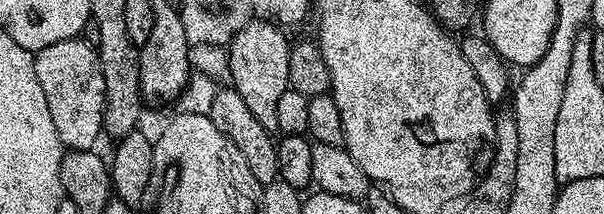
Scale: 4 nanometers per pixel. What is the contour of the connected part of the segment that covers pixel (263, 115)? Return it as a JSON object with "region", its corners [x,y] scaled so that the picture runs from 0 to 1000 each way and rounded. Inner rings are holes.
{"region":[[[417,93],[404,140],[391,150],[379,201],[376,308],[382,322],[381,397],[406,467],[412,523],[425,542],[432,584],[450,617],[460,612],[459,467],[478,416],[478,243],[482,215],[457,107],[447,93]]]}

